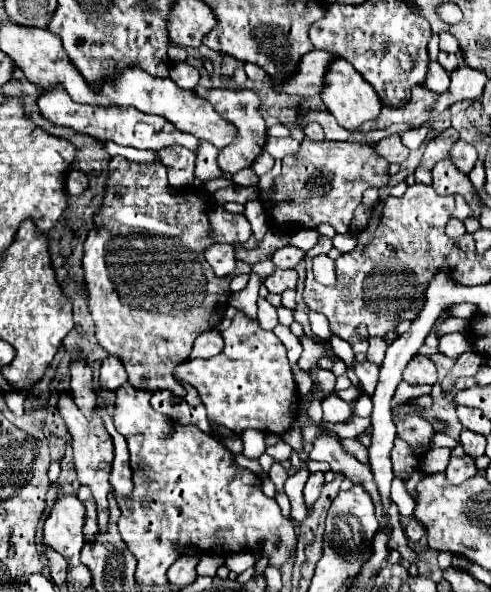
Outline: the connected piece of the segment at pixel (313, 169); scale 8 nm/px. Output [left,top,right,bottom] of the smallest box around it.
[261,138,389,232]

